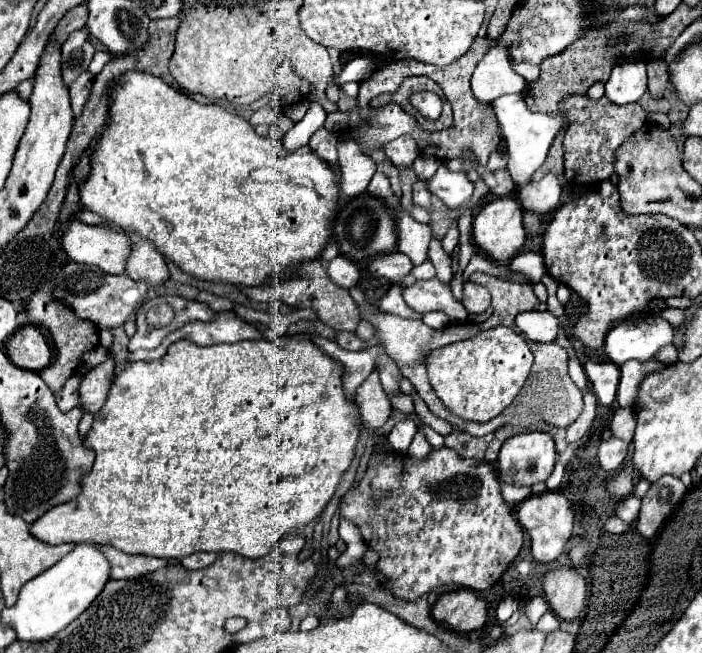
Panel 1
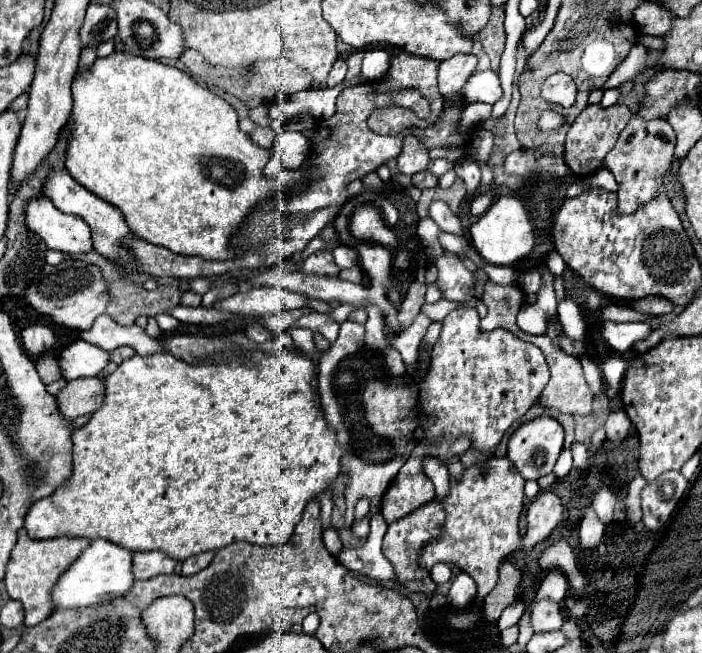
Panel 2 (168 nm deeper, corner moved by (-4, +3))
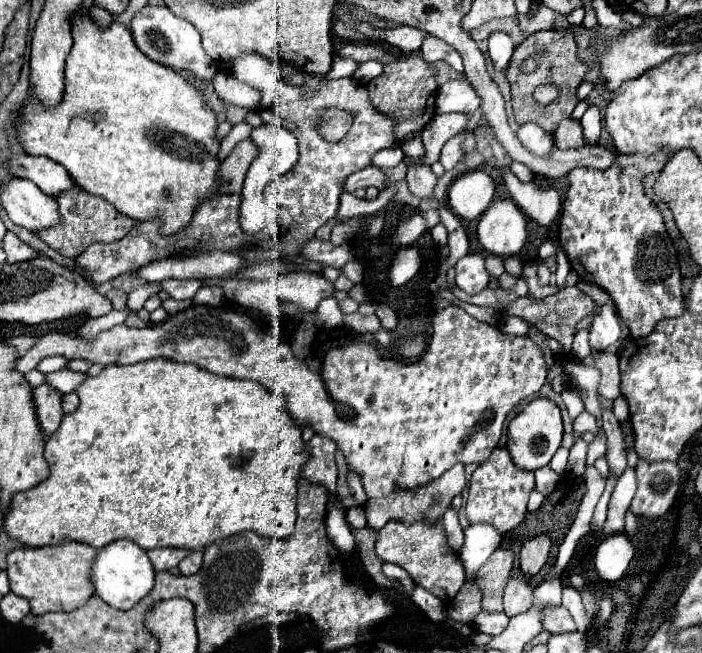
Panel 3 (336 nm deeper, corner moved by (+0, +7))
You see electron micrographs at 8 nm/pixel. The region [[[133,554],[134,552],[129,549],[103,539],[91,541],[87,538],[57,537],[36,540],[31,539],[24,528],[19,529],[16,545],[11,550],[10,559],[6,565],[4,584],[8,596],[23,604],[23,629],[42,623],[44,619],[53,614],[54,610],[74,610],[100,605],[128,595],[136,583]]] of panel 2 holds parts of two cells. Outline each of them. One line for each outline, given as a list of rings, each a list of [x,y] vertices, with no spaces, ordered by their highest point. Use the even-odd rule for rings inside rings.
[[[24,528],[19,529],[16,545],[11,550],[10,559],[6,565],[4,584],[8,596],[23,604],[23,629],[35,627],[53,614],[56,610],[52,602],[55,584],[90,543],[90,539],[75,537],[36,540],[31,539]]]
[[[96,539],[88,544],[67,571],[63,572],[52,591],[52,602],[56,610],[74,610],[100,605],[113,599],[123,597],[131,592],[136,579],[133,569],[134,552],[120,547],[111,541]]]

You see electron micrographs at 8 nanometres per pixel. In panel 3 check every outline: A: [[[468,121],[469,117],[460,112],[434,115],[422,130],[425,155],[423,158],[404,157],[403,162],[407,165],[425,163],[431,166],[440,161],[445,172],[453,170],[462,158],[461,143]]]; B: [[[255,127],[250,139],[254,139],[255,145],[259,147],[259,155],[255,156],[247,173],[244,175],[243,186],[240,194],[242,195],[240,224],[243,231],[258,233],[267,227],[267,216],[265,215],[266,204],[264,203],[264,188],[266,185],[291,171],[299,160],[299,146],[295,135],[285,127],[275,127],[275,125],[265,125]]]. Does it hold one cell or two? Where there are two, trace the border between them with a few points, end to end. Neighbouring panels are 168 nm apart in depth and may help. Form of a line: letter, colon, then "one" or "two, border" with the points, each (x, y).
A: two, border (462, 135), (456, 135), (441, 149), (439, 160)
B: one

